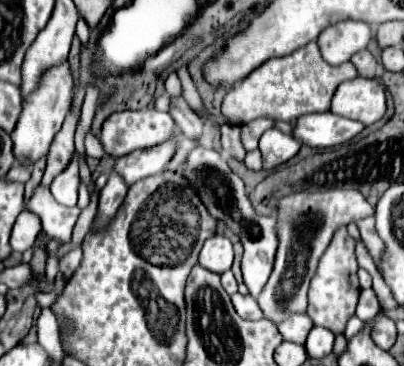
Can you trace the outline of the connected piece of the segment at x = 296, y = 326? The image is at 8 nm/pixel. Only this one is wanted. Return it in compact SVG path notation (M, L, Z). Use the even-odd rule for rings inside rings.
M292 314L292 318L286 318L284 322L278 324L278 330L284 340L304 344L312 326L314 322L310 322L308 314Z

